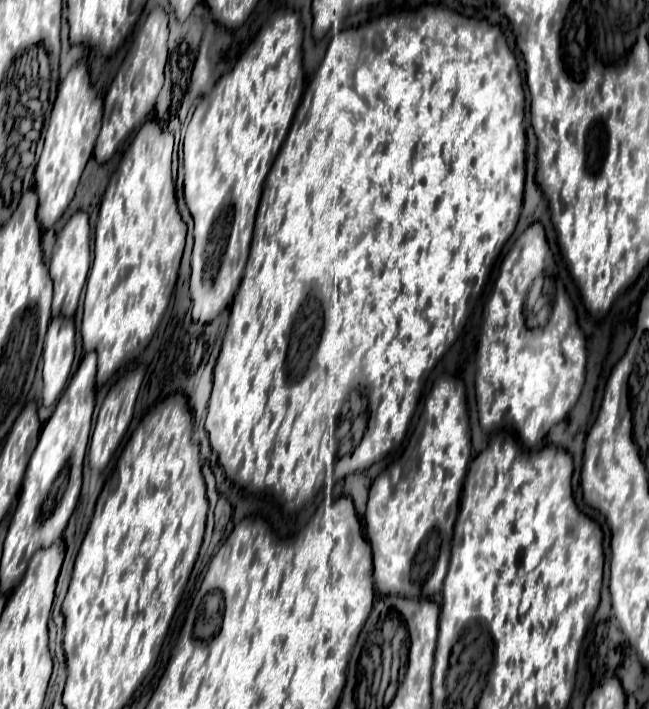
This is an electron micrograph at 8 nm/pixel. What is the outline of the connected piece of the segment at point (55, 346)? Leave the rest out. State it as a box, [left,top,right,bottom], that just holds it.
[44,317,74,407]

